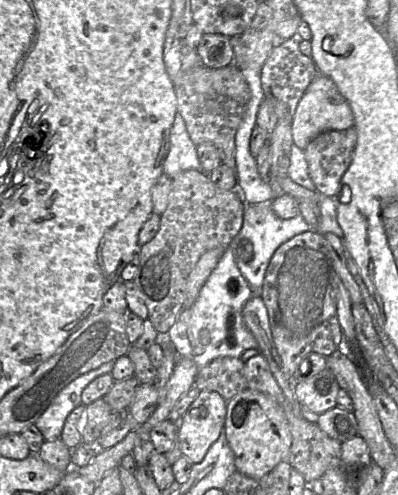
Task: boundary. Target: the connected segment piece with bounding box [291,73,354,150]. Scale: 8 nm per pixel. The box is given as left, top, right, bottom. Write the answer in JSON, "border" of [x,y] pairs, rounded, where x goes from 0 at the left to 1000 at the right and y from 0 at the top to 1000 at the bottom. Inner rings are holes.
{"border":[[[796,147],[754,200],[731,248],[736,291],[764,303],[779,285],[819,265],[864,263],[889,255],[889,236],[869,200],[824,154]]]}

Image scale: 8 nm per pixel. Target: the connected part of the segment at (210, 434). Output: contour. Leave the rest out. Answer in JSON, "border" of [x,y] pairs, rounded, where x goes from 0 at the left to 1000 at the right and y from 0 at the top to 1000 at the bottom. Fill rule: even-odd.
{"border":[[[540,790],[503,792],[447,851],[457,917],[485,937],[503,935],[563,871],[570,810]]]}

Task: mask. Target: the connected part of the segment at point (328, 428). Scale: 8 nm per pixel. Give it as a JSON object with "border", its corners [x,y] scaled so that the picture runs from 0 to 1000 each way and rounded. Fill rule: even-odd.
{"border":[[[842,820],[804,836],[794,857],[829,885],[857,895],[899,879],[899,859],[889,832],[854,820]]]}

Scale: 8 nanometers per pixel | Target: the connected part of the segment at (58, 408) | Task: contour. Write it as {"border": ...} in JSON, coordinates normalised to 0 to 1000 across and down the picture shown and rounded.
{"border":[[[269,731],[168,778],[128,812],[116,830],[85,855],[113,891],[151,887],[171,838],[204,816],[204,798],[214,782],[236,766],[276,756],[286,731]]]}

